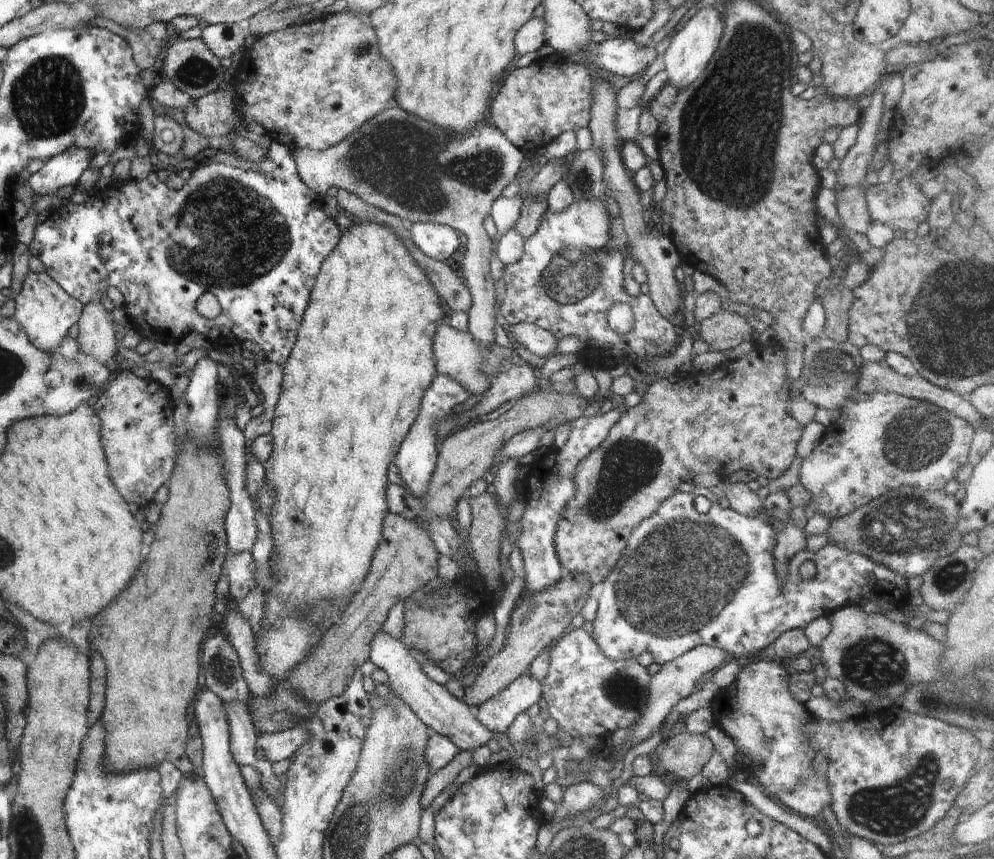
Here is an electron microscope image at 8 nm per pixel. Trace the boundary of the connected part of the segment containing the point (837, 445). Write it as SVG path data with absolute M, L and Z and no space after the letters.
M875 392L871 394L857 394L852 398L845 400L841 406L841 415L834 424L828 425L823 431L822 440L817 444L817 447L812 450L809 456L803 458L799 469L799 483L810 492L810 504L804 506L804 511L807 517L811 516L828 516L828 518L841 518L844 515L850 514L858 510L861 506L868 504L870 500L884 494L887 490L893 488L922 488L922 490L941 490L946 484L956 479L956 475L968 463L968 453L973 437L973 428L968 424L967 420L954 416L951 412L946 412L943 408L938 408L935 404L930 404L926 400L918 400L900 396L896 393L881 393Z

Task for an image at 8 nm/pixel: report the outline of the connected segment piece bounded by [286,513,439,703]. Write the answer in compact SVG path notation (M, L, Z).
M387 513L382 538L376 546L366 578L356 590L356 596L340 620L324 630L322 640L308 652L307 658L288 673L286 685L294 688L307 701L323 703L340 696L356 670L368 660L374 632L382 628L390 608L398 602L408 601L412 594L437 576L438 556L430 534L422 526L414 524L412 519Z

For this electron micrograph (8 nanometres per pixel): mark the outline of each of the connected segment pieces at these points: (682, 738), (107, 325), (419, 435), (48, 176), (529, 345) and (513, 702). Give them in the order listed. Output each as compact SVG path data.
M675 730L659 754L661 770L675 774L679 781L688 782L696 776L716 750L707 735Z
M104 304L85 305L78 326L79 334L75 340L79 342L82 352L102 360L104 364L115 358L118 342L114 334L114 322Z
M437 374L427 391L424 392L424 396L420 400L420 412L416 416L416 422L410 427L394 458L394 463L398 467L398 472L400 472L400 480L414 498L419 499L422 498L422 494L426 494L430 480L432 480L432 474L436 470L436 428L438 428L438 424L446 416L456 411L454 408L456 404L466 402L470 396L472 394L468 392L468 388L464 388L464 384L460 384L458 380L454 380L450 376L442 376L442 374Z
M70 147L62 155L47 160L42 168L32 173L27 181L35 192L36 199L43 203L49 196L53 196L64 186L75 186L93 159L92 150Z
M520 322L512 325L508 335L516 340L516 346L540 358L549 358L558 352L558 338L535 324Z
M526 671L500 694L479 706L475 710L476 720L490 732L507 733L519 714L539 702L541 688L542 683Z

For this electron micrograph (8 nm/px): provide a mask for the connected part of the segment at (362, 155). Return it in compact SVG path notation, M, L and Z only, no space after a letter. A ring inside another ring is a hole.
M395 102L386 104L384 110L330 148L317 151L311 148L298 148L294 150L299 177L310 190L324 193L329 187L336 186L356 194L365 203L368 203L387 214L396 214L398 218L406 218L408 222L434 222L444 224L462 232L466 236L467 249L462 260L462 276L471 296L471 307L468 310L468 334L482 346L492 348L496 334L495 316L498 314L496 292L490 275L490 262L493 257L492 239L484 230L484 218L490 214L492 204L499 199L502 189L508 186L525 162L526 155L519 148L508 142L508 139L496 126L487 120L472 128L472 131L462 132L460 136L448 134L442 128L432 126L430 122L420 120L420 116L406 114L396 106Z

